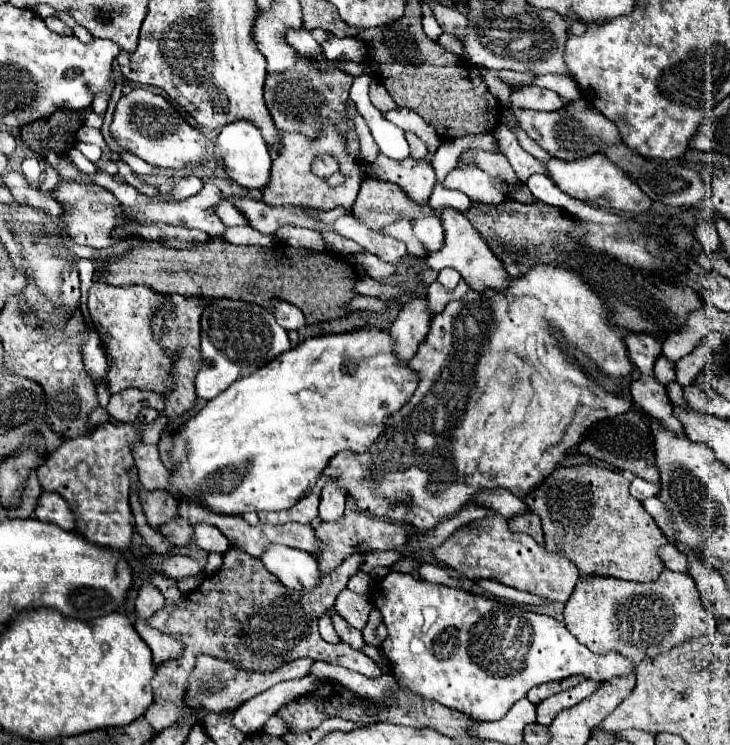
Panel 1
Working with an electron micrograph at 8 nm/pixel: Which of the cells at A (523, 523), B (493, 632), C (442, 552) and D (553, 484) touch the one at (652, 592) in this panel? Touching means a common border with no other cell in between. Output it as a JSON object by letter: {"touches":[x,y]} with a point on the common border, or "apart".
{"A":"apart","B":{"touches":[597,652]},"C":{"touches":[573,589]},"D":{"touches":[622,578]}}

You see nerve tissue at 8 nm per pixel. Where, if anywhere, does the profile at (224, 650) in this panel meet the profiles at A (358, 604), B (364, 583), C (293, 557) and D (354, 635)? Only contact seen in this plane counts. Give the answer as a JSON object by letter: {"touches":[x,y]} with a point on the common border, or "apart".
{"A":{"touches":[337,595]},"B":{"touches":[351,576]},"C":{"touches":[282,582]},"D":{"touches":[349,645]}}

